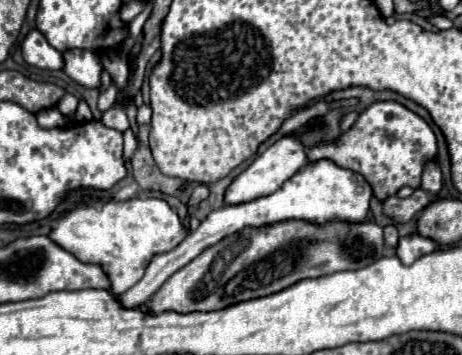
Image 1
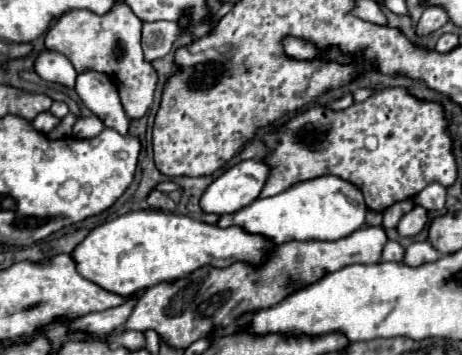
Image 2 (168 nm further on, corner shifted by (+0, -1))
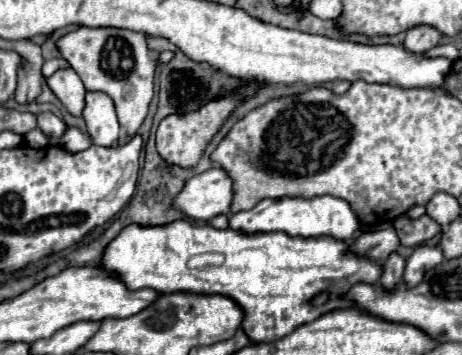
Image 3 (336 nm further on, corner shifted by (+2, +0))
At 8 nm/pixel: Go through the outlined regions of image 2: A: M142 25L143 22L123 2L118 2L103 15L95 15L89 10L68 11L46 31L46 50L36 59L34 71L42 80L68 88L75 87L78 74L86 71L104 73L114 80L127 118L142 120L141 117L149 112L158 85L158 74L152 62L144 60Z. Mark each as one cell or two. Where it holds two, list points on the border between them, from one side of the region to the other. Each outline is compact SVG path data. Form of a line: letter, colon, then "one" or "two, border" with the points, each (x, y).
A: two, border (46, 50), (60, 52), (78, 73)

